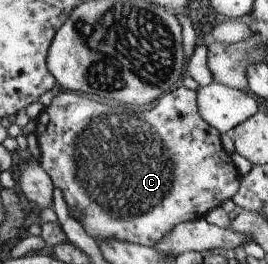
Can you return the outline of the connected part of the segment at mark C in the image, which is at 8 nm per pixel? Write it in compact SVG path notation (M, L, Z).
M180 87L166 92L151 106L143 109L131 109L126 105L114 105L112 103L97 100L82 92L62 90L52 97L50 104L45 106L35 118L35 131L38 148L40 151L39 165L50 177L54 187L59 188L63 194L65 203L69 208L80 208L82 218L78 221L83 226L86 234L90 235L97 243L98 240L118 240L118 242L130 242L130 244L144 245L154 248L164 234L168 234L174 226L188 221L203 219L208 211L220 207L224 200L232 199L239 188L239 174L234 168L231 156L224 152L220 146L219 133L200 118L197 110L196 92L188 88Z

